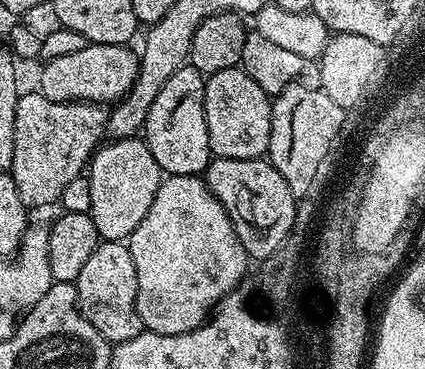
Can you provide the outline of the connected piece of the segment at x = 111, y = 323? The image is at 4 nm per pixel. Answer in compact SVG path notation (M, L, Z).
M101 240L100 246L82 266L82 275L74 282L84 317L110 343L134 339L142 331L140 316L136 310L138 275L134 259L123 241Z

